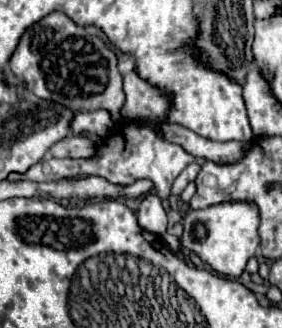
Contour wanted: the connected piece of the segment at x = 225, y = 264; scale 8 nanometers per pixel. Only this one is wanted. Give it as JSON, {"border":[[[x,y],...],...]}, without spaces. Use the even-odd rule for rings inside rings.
{"border":[[[227,201],[219,205],[211,205],[199,211],[189,211],[183,219],[185,233],[181,237],[181,243],[197,253],[203,261],[207,261],[219,275],[225,277],[239,277],[253,253],[259,247],[259,209],[251,201]]]}

